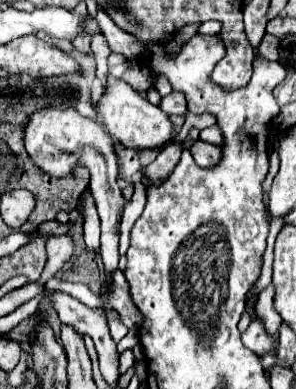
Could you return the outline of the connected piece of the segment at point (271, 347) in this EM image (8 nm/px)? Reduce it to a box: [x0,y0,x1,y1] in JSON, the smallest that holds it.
[243,301,279,357]

